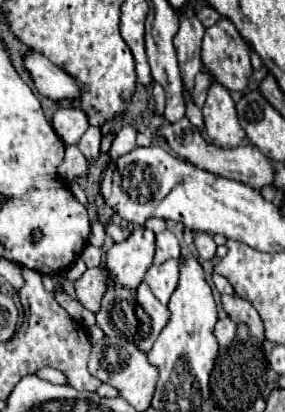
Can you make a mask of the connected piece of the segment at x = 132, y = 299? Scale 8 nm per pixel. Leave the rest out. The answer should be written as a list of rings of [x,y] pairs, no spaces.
[[[142,283],[134,293],[128,293],[128,289],[122,289],[122,287],[108,289],[102,299],[102,309],[96,313],[98,327],[104,331],[104,335],[134,343],[144,353],[152,349],[160,331],[168,325],[168,319],[170,319],[170,309],[154,297],[154,293],[146,283]]]

